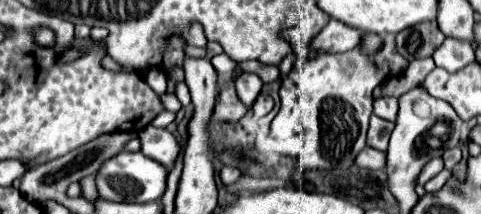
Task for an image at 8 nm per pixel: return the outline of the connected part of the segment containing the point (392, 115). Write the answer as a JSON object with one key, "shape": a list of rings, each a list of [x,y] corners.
{"shape":[[[380,97],[374,99],[374,115],[386,119],[386,121],[394,121],[398,113],[398,99],[396,97]]]}

